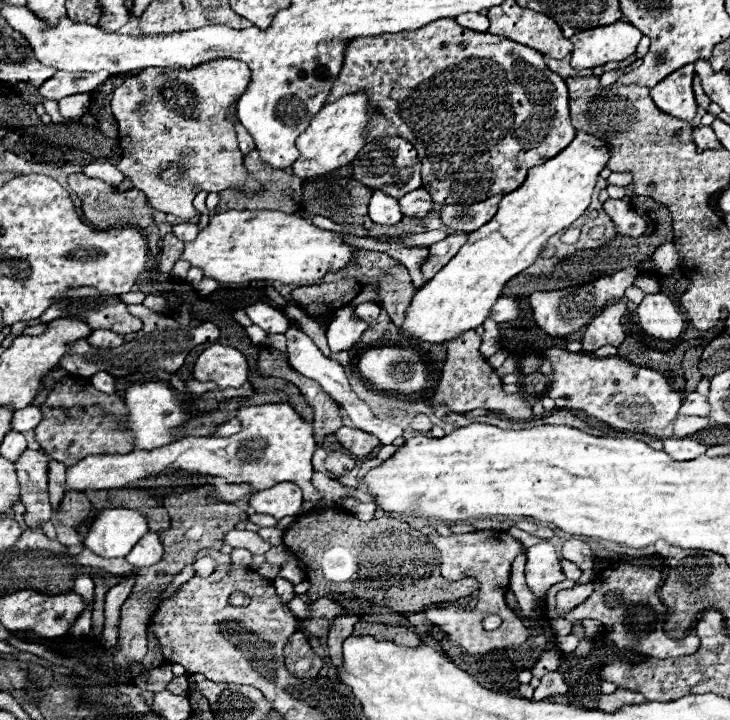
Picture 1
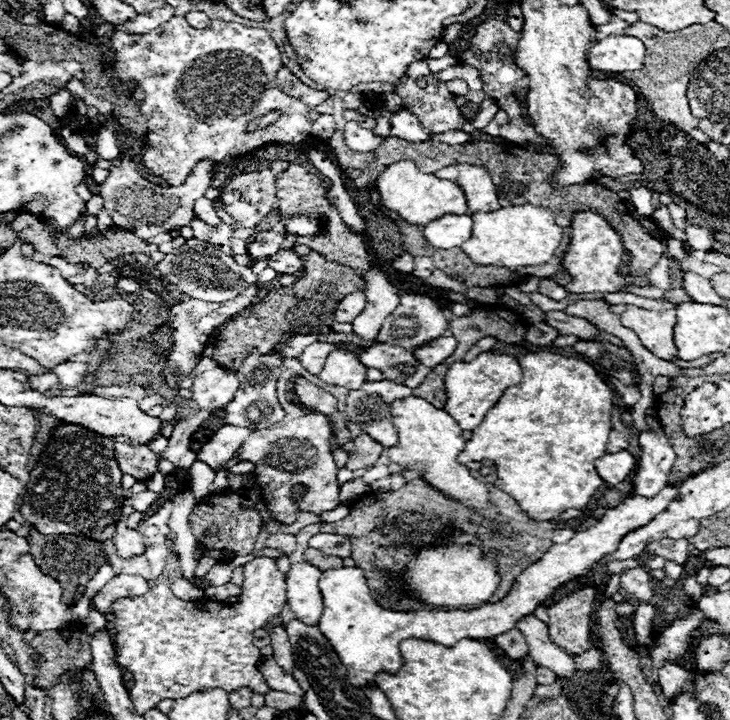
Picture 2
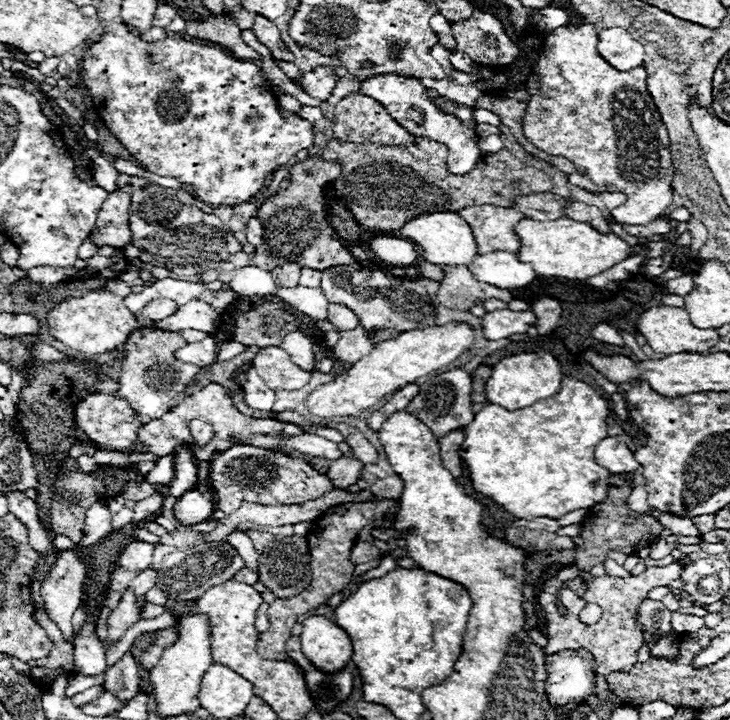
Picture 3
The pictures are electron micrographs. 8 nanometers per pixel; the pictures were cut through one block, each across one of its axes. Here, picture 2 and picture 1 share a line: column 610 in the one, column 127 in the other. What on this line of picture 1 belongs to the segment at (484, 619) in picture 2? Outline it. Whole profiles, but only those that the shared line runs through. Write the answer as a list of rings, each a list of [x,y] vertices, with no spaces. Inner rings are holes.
[[[104,508],[92,516],[84,546],[102,558],[124,558],[148,532],[146,516],[130,508]]]

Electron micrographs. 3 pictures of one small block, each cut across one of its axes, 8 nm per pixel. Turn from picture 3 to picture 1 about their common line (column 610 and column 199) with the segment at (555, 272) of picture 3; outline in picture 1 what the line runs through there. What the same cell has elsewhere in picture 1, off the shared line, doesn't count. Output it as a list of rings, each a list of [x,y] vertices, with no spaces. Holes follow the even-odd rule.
[[[228,210],[212,216],[210,224],[200,230],[194,242],[186,244],[182,260],[204,270],[216,282],[308,282],[326,276],[328,272],[344,270],[358,248],[348,246],[338,232],[318,228],[300,214],[286,214],[278,210]]]

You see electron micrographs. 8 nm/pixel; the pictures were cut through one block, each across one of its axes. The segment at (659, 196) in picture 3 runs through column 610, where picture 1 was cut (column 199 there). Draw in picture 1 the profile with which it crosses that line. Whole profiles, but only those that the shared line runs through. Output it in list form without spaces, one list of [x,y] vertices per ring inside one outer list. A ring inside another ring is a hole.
[[[220,58],[200,64],[192,70],[170,68],[146,68],[138,76],[128,78],[114,90],[112,112],[120,128],[120,146],[124,150],[120,164],[116,166],[126,178],[132,178],[134,188],[142,190],[148,202],[166,214],[174,214],[184,220],[194,220],[200,212],[192,206],[194,196],[200,190],[222,192],[228,188],[240,188],[246,196],[260,192],[260,182],[248,176],[244,168],[244,154],[238,150],[234,124],[226,118],[228,108],[240,100],[250,84],[250,68],[234,58]]]

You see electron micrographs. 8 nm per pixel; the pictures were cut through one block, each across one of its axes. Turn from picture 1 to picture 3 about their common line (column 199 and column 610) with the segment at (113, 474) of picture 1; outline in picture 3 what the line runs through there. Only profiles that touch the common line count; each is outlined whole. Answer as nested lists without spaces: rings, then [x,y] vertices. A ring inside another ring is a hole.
[[[606,436],[604,440],[600,440],[600,444],[596,446],[596,462],[608,468],[608,472],[612,474],[634,472],[640,468],[632,450],[626,444],[618,442],[614,436]]]

